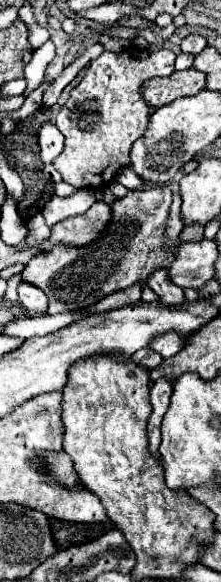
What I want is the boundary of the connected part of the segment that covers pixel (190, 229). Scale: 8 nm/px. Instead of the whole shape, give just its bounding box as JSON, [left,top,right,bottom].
[179,225,203,245]

